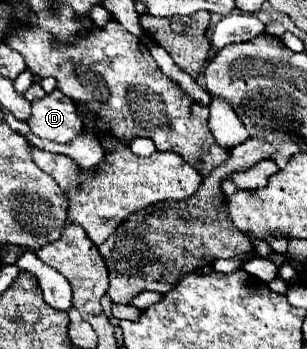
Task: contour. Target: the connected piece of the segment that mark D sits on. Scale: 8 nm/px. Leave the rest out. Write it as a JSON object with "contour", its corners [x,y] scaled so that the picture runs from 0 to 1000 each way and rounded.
{"contour":[[[186,255],[153,266],[140,284],[107,289],[94,358],[114,387],[179,410],[225,410],[270,370],[244,295]]]}

